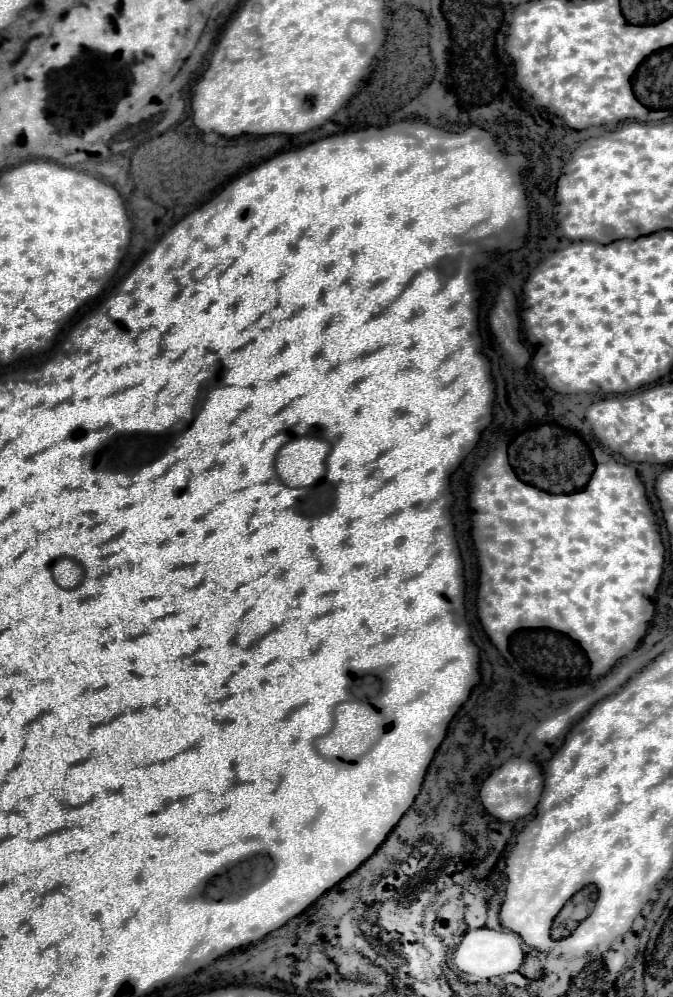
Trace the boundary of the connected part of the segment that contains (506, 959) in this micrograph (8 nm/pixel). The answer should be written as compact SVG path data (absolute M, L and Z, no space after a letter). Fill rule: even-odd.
M478 928L468 930L462 938L462 942L454 948L450 966L464 974L474 974L478 978L494 978L508 972L516 972L524 960L520 936L510 930L490 930L490 928Z

